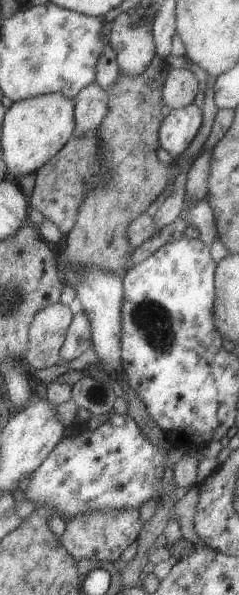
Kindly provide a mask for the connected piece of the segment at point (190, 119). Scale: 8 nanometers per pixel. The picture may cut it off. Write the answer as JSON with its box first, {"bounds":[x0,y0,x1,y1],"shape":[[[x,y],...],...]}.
{"bounds":[158,103,202,158],"shape":[[[195,103],[183,108],[171,109],[158,130],[160,146],[174,158],[180,157],[191,146],[202,124],[202,108]]]}

